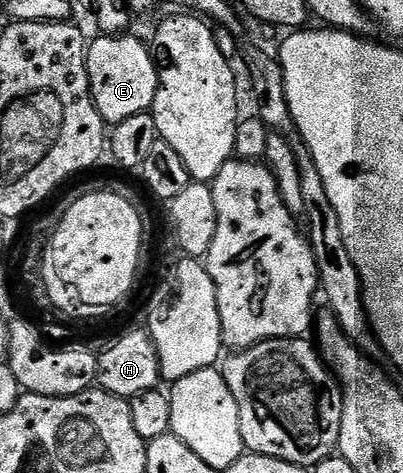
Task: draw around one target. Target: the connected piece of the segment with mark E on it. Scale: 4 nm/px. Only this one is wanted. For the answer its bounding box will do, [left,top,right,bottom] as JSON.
[86,34,158,126]

